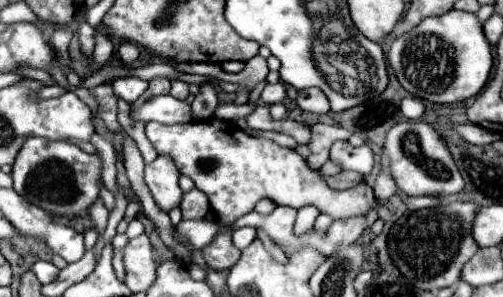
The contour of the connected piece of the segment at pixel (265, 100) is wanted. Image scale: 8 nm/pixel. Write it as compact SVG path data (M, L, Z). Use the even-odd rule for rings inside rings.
M281 81L275 83L275 85L267 83L263 93L261 93L261 103L263 105L273 105L273 103L279 103L283 97L285 97L285 85Z

